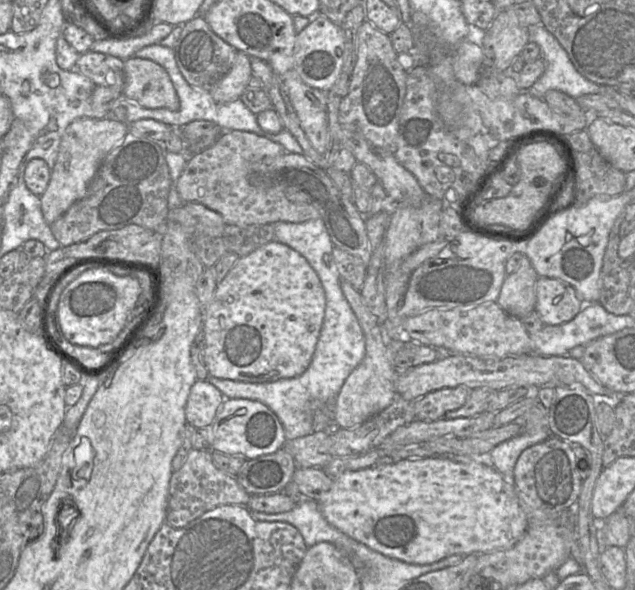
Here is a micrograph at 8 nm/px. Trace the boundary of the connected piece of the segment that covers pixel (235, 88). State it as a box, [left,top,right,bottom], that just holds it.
[209,50,251,103]

